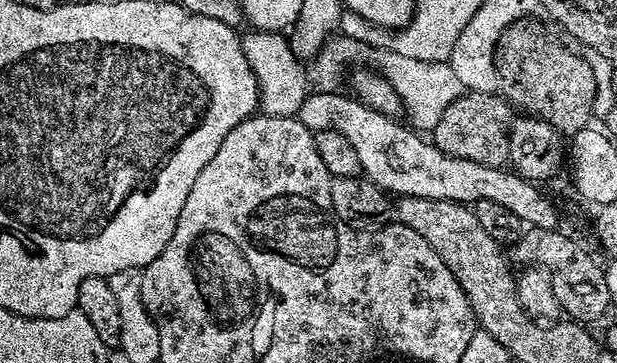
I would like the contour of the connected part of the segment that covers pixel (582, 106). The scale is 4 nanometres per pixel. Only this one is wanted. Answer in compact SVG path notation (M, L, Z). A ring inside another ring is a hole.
M513 23L499 41L496 61L500 91L510 104L526 108L528 115L546 120L562 137L572 138L590 127L594 119L592 106L599 87L595 74L580 51L572 52L551 33L529 23Z

